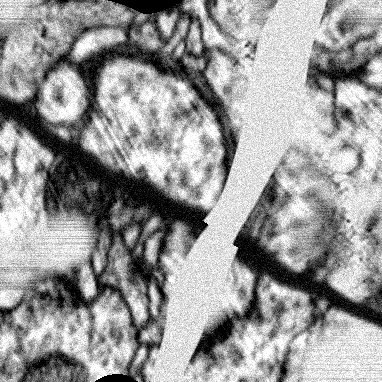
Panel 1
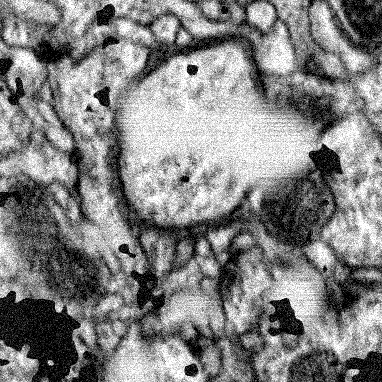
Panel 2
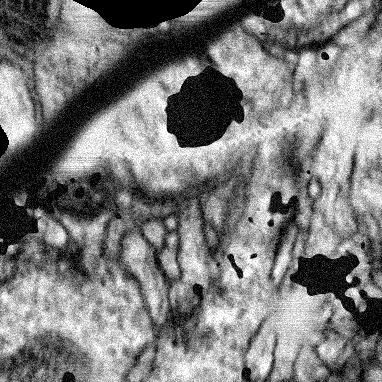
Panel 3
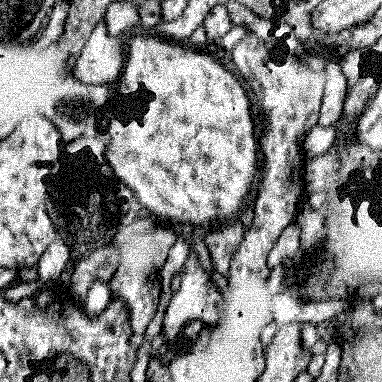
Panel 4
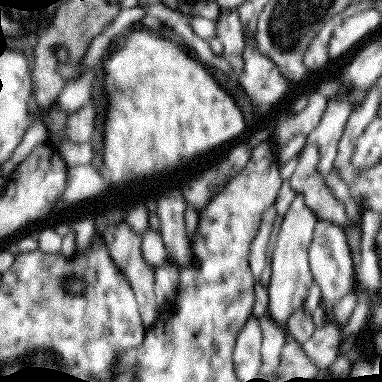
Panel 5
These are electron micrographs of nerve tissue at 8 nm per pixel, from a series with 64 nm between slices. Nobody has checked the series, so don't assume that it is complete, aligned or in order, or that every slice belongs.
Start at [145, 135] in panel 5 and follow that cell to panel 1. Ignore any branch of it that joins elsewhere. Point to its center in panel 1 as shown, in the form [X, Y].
[142, 162]

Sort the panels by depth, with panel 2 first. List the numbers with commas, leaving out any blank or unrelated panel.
2, 4, 1, 3, 5

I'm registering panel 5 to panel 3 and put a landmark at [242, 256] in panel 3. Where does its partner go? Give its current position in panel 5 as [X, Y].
[224, 242]

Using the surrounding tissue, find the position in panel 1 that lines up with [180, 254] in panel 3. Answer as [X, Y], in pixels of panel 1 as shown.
[162, 257]

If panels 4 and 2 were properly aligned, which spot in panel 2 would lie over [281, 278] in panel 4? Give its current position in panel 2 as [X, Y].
[100, 278]

